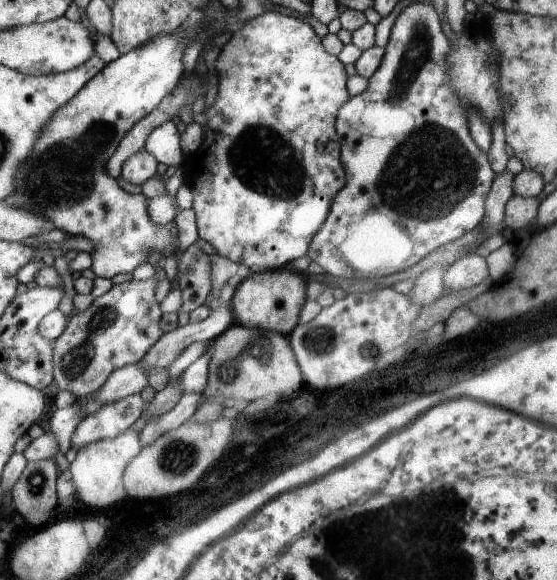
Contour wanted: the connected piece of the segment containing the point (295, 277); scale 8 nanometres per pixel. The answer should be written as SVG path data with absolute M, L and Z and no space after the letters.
M290 267L249 273L233 289L232 299L228 305L235 315L234 323L257 330L289 334L299 322L299 311L306 301L305 287L305 275Z

